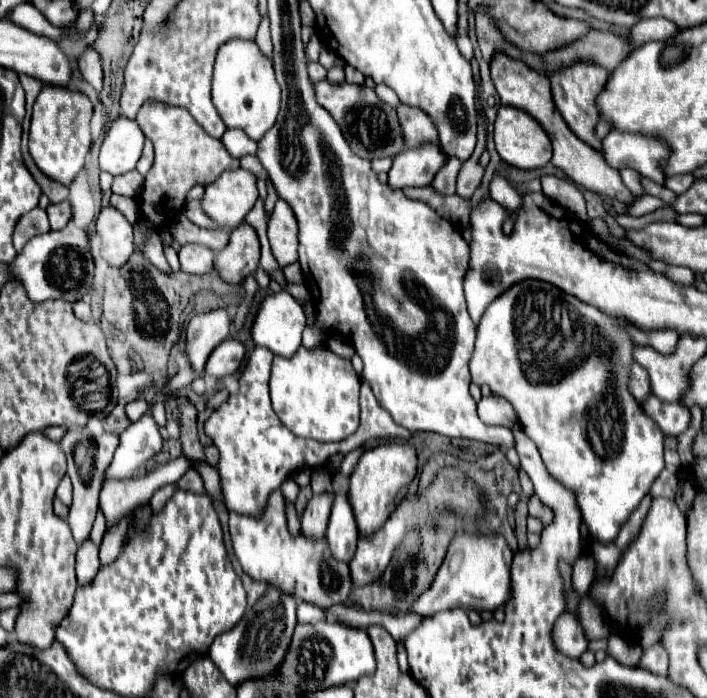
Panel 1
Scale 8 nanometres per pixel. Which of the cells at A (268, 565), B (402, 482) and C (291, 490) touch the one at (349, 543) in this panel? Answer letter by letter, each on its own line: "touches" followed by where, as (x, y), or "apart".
A: touches (332, 553)
B: touches (353, 513)
C: apart

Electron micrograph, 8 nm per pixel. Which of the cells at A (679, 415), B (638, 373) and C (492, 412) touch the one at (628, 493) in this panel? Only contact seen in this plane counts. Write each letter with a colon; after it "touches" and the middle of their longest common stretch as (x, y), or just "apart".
A: touches (652, 419)
B: touches (627, 386)
C: touches (511, 405)

